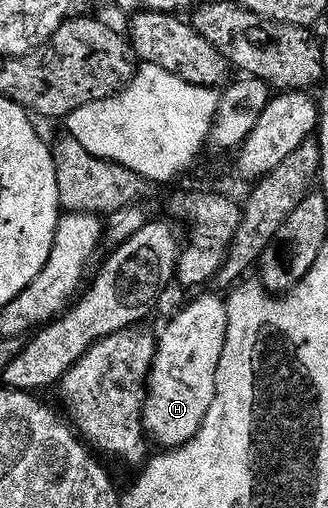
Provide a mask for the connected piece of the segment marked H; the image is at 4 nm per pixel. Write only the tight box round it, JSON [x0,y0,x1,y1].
[144,294,228,448]

